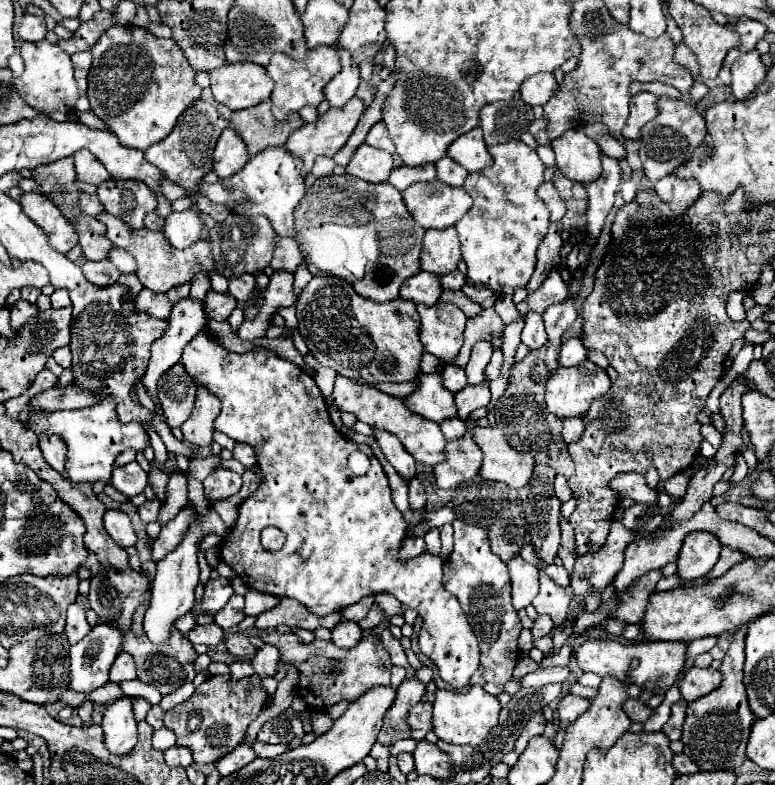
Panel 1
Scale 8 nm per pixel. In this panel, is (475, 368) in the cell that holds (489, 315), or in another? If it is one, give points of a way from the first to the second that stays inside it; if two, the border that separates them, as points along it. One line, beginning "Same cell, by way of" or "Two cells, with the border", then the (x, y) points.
Two cells, with the border (464, 368), (467, 366), (471, 358), (472, 349), (478, 341), (487, 341), (491, 343), (493, 347)

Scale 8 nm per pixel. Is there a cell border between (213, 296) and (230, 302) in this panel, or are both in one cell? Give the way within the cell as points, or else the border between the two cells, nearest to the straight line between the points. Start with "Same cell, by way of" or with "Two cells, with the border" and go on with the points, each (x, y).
Same cell, by way of (222, 299)

